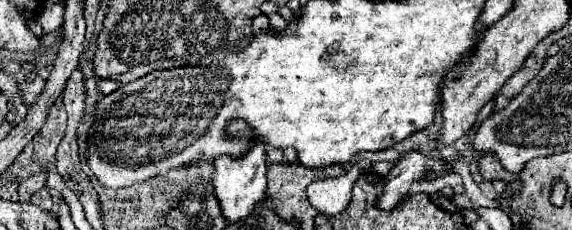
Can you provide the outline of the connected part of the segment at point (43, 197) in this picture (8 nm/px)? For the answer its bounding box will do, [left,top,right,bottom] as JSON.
[31,189,53,211]

